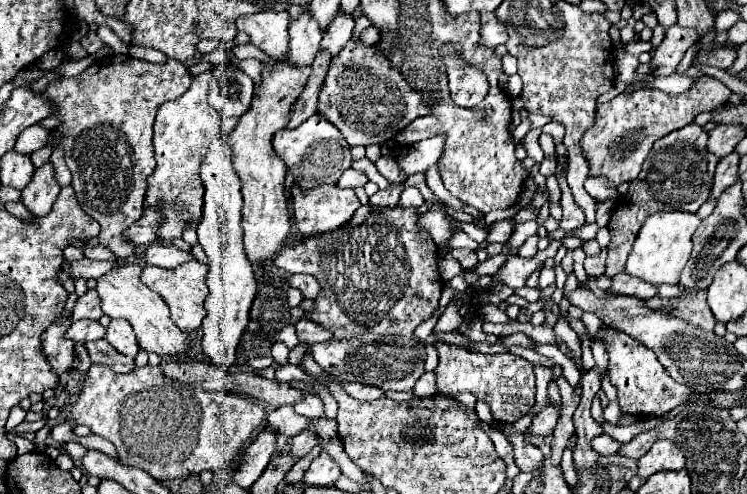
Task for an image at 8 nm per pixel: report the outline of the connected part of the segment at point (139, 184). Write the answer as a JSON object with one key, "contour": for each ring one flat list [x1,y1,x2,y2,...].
{"contour":[[111,53,95,61,81,75,61,77,49,83,43,91,45,99,53,105,51,117,59,119,59,127,55,131,61,133,61,139,55,147,65,151,65,161,73,175,71,187,75,191,75,199,81,209,101,225,101,245,109,247,119,259,127,259,133,253,133,245,121,239,121,231,143,215,147,175,153,173,155,167,153,123,157,107,165,101,181,97,189,89,191,79,193,77,187,73,187,67,177,59,167,59,165,63,155,65,149,61,135,59,131,55]]}

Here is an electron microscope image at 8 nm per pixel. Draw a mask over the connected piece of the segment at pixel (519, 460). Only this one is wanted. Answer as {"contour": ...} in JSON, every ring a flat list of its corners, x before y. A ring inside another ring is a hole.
{"contour":[[521,435,517,437,507,437,513,447,515,447,515,465,525,471,525,473,533,473,533,471,541,471,541,465,543,465,543,453,531,445,531,443,525,443,523,439,519,439]]}

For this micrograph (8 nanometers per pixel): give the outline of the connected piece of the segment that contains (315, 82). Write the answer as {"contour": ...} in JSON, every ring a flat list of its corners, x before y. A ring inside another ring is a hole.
{"contour":[[325,51,317,53,317,59,313,61,313,73,303,89,303,93,299,95,299,99,293,103,291,111,289,111,289,129,299,127,305,119,309,119,309,115,313,115,317,111,317,91,321,89,321,83,325,79,325,71,329,67,329,55,325,55]]}

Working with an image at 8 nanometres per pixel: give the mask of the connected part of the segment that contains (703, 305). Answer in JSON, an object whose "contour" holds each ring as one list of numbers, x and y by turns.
{"contour":[[681,287,681,295,679,297,651,297,645,301,645,305,653,311,661,311,661,309,669,309,671,317,679,317,683,321,687,321,689,325,693,327,699,327,703,331,713,331,715,327,715,319,713,319,713,313,709,311,709,305,707,305,707,293,703,289,695,289,695,291,689,291,685,287]]}

